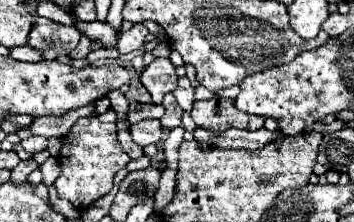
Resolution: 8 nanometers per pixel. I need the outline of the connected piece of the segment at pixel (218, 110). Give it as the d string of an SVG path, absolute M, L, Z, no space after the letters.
M213 96L211 100L193 102L191 118L199 128L211 128L211 130L227 130L227 128L245 128L245 130L259 130L263 128L265 116L253 116L247 112L237 110L233 100L221 100L219 96Z

